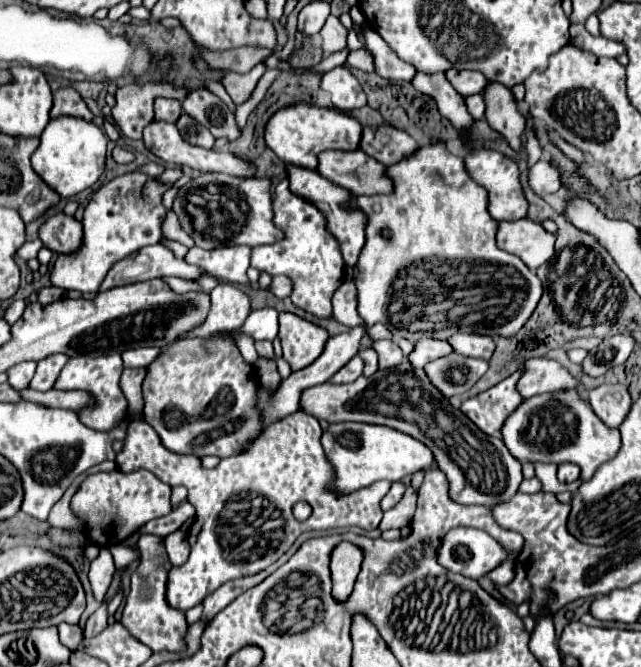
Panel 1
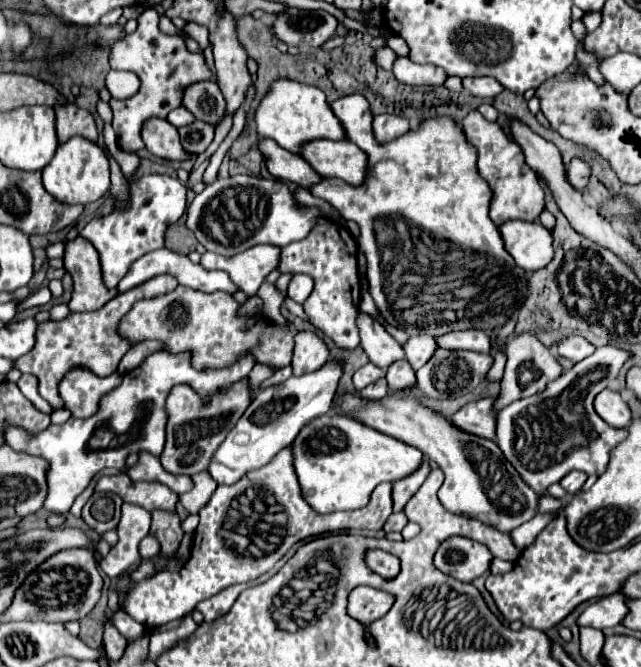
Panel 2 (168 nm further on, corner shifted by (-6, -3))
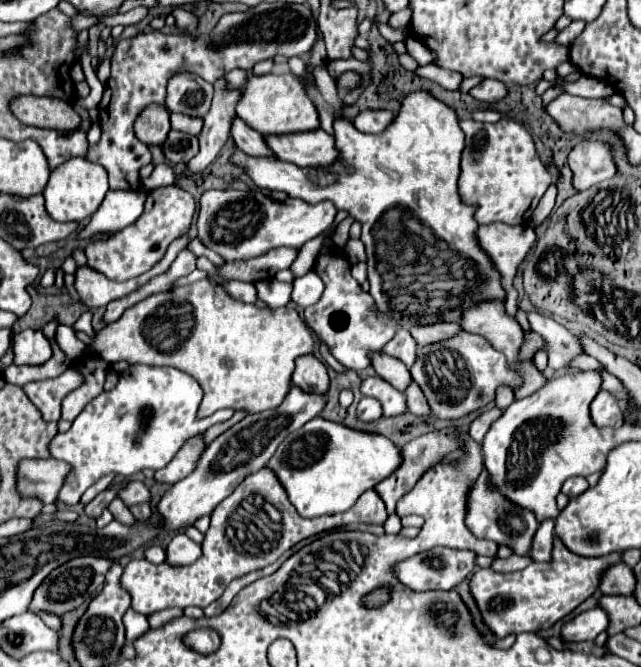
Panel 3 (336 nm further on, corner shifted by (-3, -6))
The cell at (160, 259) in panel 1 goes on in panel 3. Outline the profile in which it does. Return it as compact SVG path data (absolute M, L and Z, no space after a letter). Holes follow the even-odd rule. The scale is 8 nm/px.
M225 281L225 283L219 283L233 299L237 301L243 301L243 303L255 303L257 299L257 291L255 291L255 285L251 283L241 283L241 281Z

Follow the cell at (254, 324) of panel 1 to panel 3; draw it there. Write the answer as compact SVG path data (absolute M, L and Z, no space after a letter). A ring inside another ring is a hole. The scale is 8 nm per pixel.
M129 365L119 375L119 383L111 391L103 391L77 415L67 433L57 433L49 443L53 459L71 465L57 501L65 505L79 503L87 487L107 473L131 477L141 469L165 467L189 435L203 433L219 421L227 421L233 411L219 409L209 417L199 419L197 409L201 403L201 387L181 369L175 367L149 367Z

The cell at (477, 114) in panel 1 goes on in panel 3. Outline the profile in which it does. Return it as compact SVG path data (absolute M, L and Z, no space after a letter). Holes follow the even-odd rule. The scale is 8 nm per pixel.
M479 109L473 113L473 119L477 121L483 121L483 123L497 123L501 119L501 115L493 109Z

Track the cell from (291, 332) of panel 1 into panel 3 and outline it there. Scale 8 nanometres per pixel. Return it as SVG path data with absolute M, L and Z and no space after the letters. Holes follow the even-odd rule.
M301 355L295 361L295 371L293 371L293 385L305 389L305 391L315 391L315 393L327 393L329 389L329 375L327 367L317 359L317 355Z

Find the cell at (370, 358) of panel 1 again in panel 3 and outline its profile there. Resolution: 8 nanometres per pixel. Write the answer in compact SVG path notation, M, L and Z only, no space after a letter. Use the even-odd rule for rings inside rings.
M363 397L357 407L357 417L363 421L375 421L381 417L381 403L373 397Z

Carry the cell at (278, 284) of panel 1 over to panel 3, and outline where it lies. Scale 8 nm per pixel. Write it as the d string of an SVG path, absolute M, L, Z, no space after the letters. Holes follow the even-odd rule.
M309 271L307 275L299 277L293 281L293 295L291 299L299 305L299 307L309 307L313 303L317 303L317 299L323 293L323 281L319 279L319 275L315 271Z

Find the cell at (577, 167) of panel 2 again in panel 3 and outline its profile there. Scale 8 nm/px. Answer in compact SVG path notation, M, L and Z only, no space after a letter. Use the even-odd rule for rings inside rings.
M581 141L569 153L569 167L573 171L575 189L589 189L615 175L615 163L609 145L601 141Z

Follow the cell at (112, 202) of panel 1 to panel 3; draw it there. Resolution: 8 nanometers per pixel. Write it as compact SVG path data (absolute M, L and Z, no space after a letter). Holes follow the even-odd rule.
M177 185L157 187L157 189L149 191L147 201L145 201L145 211L133 225L129 225L117 233L111 233L109 237L105 237L101 241L87 243L87 247L85 247L87 265L113 281L127 281L131 277L137 277L137 275L149 271L165 255L167 245L189 229L195 209L197 209L195 199Z

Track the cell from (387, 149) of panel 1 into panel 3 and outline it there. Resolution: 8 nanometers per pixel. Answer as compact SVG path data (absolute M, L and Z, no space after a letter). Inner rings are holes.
M363 111L355 117L355 127L363 133L383 133L395 119L393 111Z

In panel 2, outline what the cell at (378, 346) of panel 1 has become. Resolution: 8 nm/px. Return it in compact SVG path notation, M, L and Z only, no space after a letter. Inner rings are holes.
M398 360L396 364L392 364L388 368L386 380L388 380L388 388L392 392L402 392L402 390L408 390L408 388L416 386L414 370L412 370L412 366L406 360Z

